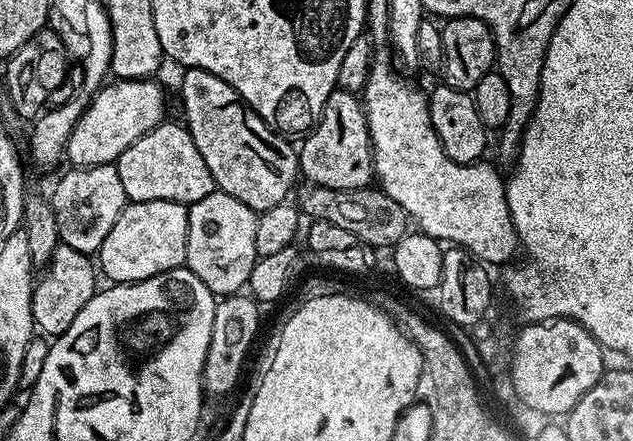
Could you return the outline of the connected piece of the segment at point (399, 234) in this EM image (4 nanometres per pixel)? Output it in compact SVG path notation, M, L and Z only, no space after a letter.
M304 182L296 188L295 201L306 218L329 222L350 231L357 237L360 244L371 249L387 245L393 247L403 239L409 229L407 213L383 190L371 185L359 190L337 190Z

